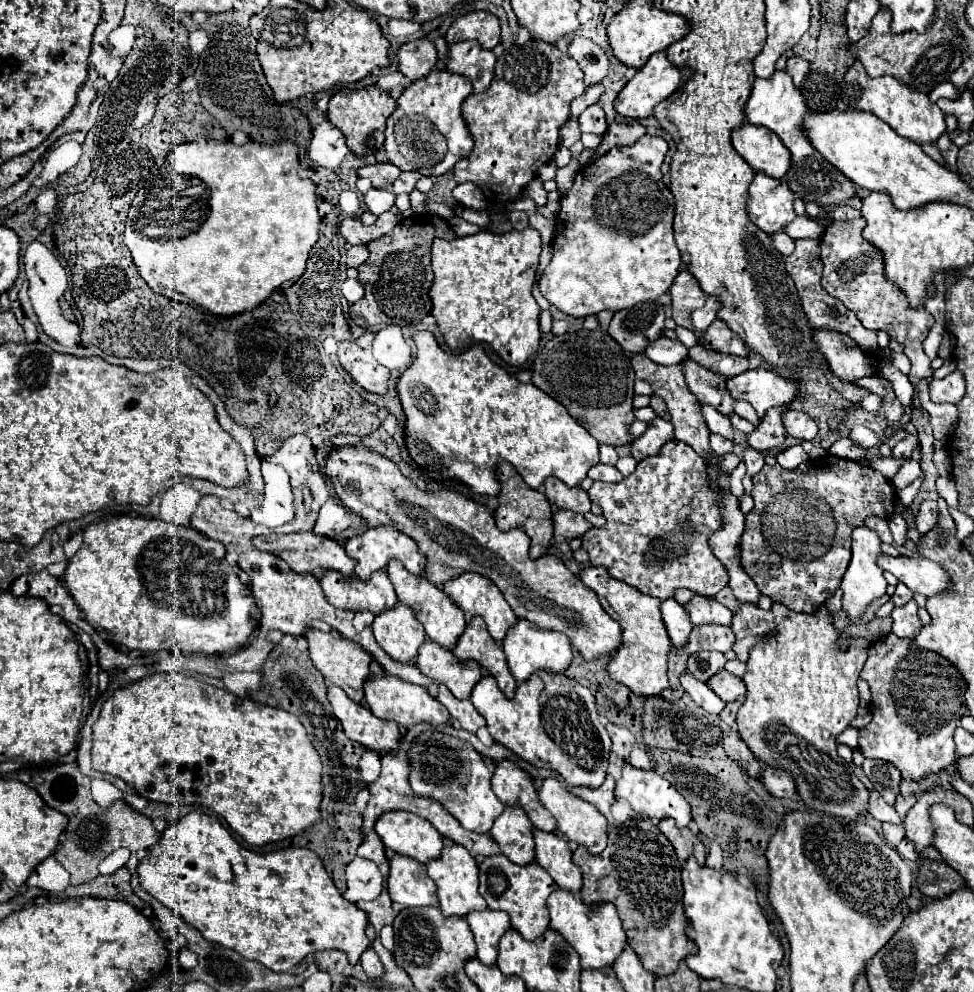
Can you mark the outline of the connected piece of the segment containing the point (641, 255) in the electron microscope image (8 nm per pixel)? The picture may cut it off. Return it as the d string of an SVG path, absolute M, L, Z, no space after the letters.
M642 136L638 140L638 144L632 144L632 146L616 146L616 148L610 148L604 156L592 160L592 164L580 168L574 176L574 184L572 188L562 196L560 200L560 212L556 216L556 238L552 242L552 260L550 264L546 266L544 274L542 274L542 280L538 284L542 296L554 304L558 310L562 310L564 314L568 316L574 316L574 318L584 318L584 316L590 316L590 314L598 314L602 310L612 310L612 312L618 312L618 310L624 310L624 308L632 308L634 304L638 302L646 302L646 300L656 300L658 296L662 296L664 292L668 292L668 288L672 286L674 278L678 276L678 270L682 266L682 260L680 260L680 252L674 244L674 230L672 230L672 220L674 220L674 196L672 192L668 190L668 186L664 184L662 180L662 172L660 172L660 166L664 162L664 156L668 152L668 144L664 138L660 136Z

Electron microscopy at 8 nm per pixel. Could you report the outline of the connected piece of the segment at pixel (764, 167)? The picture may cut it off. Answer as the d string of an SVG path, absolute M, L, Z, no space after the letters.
M742 124L740 130L732 132L732 146L756 172L782 180L790 168L790 152L782 140L764 126Z

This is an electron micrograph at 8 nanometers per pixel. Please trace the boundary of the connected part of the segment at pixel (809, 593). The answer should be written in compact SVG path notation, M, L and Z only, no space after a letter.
M838 456L812 458L794 470L784 470L778 464L772 468L764 466L756 476L752 476L752 482L754 508L746 514L746 532L740 542L744 550L742 568L762 594L772 598L772 602L784 604L792 612L812 612L840 588L840 580L850 564L850 534L856 526L864 524L872 514L882 518L890 518L894 514L896 494L890 480L870 466Z

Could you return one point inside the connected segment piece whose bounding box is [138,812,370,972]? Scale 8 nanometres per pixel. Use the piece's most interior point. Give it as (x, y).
(276, 908)

